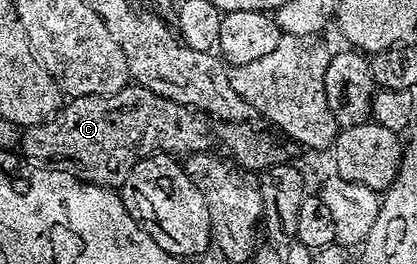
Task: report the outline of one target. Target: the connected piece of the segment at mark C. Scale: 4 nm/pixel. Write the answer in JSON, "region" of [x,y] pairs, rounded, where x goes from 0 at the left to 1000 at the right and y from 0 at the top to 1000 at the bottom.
{"region":[[[317,311],[309,314],[305,333],[283,341],[273,356],[254,356],[252,364],[185,364],[165,375],[161,390],[146,405],[144,420],[132,424],[118,455],[106,455],[98,470],[84,470],[82,477],[55,489],[53,511],[58,511],[58,519],[48,530],[50,564],[46,561],[46,572],[53,580],[60,606],[82,621],[96,621],[103,636],[149,644],[158,659],[168,659],[177,674],[187,674],[209,697],[285,720],[295,712],[302,674],[312,674],[312,644],[321,644],[321,629],[329,614],[350,602],[353,591],[372,591],[376,583],[410,583],[422,598],[441,598],[451,591],[453,580],[508,576],[516,568],[520,580],[552,598],[556,621],[561,621],[568,636],[583,648],[604,648],[616,655],[631,652],[633,640],[645,636],[650,621],[679,621],[693,602],[688,568],[681,564],[679,553],[650,515],[650,508],[655,511],[650,496],[643,496],[645,504],[621,500],[619,489],[604,481],[614,477],[607,477],[602,466],[564,470],[549,455],[520,455],[501,436],[501,428],[480,420],[477,409],[465,409],[456,394],[429,394],[427,386],[410,379],[403,364],[388,364],[384,352],[372,348],[367,333]]]}

